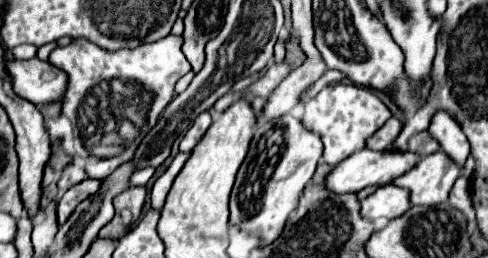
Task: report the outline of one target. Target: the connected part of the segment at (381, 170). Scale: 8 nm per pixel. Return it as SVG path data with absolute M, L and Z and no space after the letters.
M363 149L357 151L355 155L349 155L347 159L343 159L343 163L335 165L331 169L331 173L325 177L323 187L329 193L357 193L369 185L387 185L391 183L395 177L403 175L405 171L409 171L415 163L417 163L417 155L415 153L401 153L401 151L371 151L371 149Z

